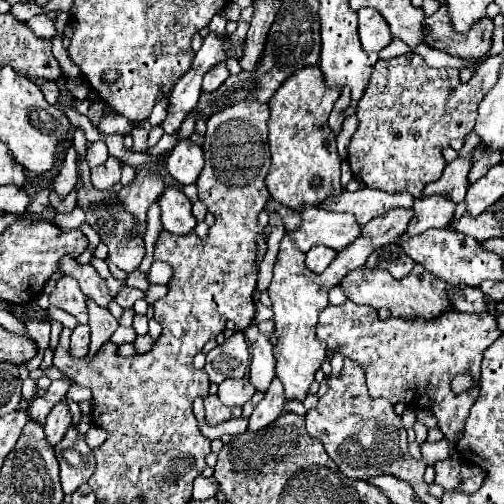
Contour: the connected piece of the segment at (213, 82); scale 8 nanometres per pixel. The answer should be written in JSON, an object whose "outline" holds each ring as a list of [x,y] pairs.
{"outline":[[[220,63],[218,67],[212,67],[206,77],[204,77],[204,83],[202,83],[202,91],[216,91],[226,79],[228,79],[228,69],[226,69],[226,63]]]}

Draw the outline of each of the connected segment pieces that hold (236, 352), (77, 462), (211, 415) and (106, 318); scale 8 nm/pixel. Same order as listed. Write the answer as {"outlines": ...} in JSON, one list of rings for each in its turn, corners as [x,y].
{"outlines":[[[[234,333],[222,345],[206,355],[206,373],[210,383],[220,385],[224,379],[242,379],[250,365],[250,353],[244,333]]],[[[74,427],[66,433],[66,439],[54,447],[58,463],[60,463],[60,479],[64,493],[72,493],[72,487],[80,487],[82,483],[88,483],[88,479],[94,473],[96,459],[92,455],[92,449],[86,445],[84,435],[76,433]]],[[[216,395],[212,397],[206,397],[204,399],[204,405],[206,405],[206,423],[208,425],[220,425],[228,419],[234,419],[234,417],[240,417],[242,415],[242,409],[240,407],[226,407],[220,403],[220,399]]],[[[86,301],[86,303],[88,303],[88,313],[90,313],[88,325],[92,329],[92,343],[90,343],[90,353],[88,353],[88,359],[90,359],[94,355],[94,351],[112,337],[112,333],[118,327],[118,321],[112,317],[112,313],[108,309],[98,307],[94,301]]]]}

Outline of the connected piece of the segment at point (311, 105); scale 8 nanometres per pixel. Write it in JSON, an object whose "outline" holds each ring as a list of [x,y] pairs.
{"outline":[[[314,65],[290,75],[268,103],[272,165],[266,187],[278,203],[292,207],[294,211],[302,211],[304,205],[320,207],[330,195],[342,193],[336,135],[328,127],[328,115],[338,97],[340,87],[328,87],[320,67]]]}

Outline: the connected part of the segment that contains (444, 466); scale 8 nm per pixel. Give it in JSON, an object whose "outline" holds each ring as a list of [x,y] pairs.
{"outline":[[[445,459],[434,465],[434,482],[444,488],[445,491],[452,491],[460,487],[460,463],[454,459]]]}

